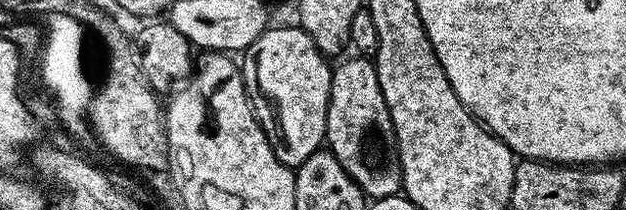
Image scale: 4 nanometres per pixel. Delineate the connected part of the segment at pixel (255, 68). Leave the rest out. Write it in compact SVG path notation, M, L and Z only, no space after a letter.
M300 25L275 26L245 49L239 65L249 103L275 156L284 166L296 168L307 156L322 149L325 142L333 71L330 59Z

